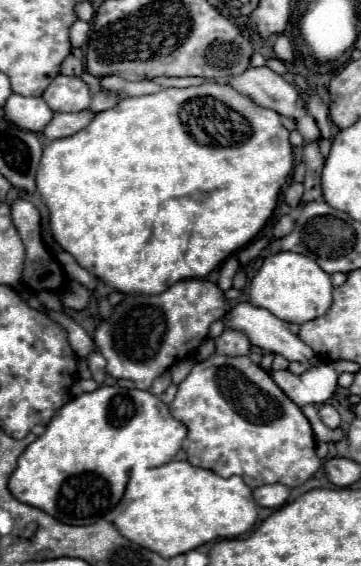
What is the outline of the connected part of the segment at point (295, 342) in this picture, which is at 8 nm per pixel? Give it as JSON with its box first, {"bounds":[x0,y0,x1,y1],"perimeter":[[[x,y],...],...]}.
{"bounds":[226,302,322,366],"perimeter":[[[242,302],[238,304],[236,308],[232,308],[226,316],[226,328],[228,324],[232,324],[232,328],[244,328],[244,332],[248,332],[248,336],[252,336],[252,344],[262,348],[262,350],[268,350],[272,354],[280,354],[284,356],[288,362],[306,362],[310,366],[316,366],[322,362],[320,356],[314,354],[314,350],[310,346],[306,346],[296,334],[292,334],[288,328],[286,328],[286,322],[276,318],[272,312],[264,310],[264,308],[256,308],[252,306],[250,302]]]}

